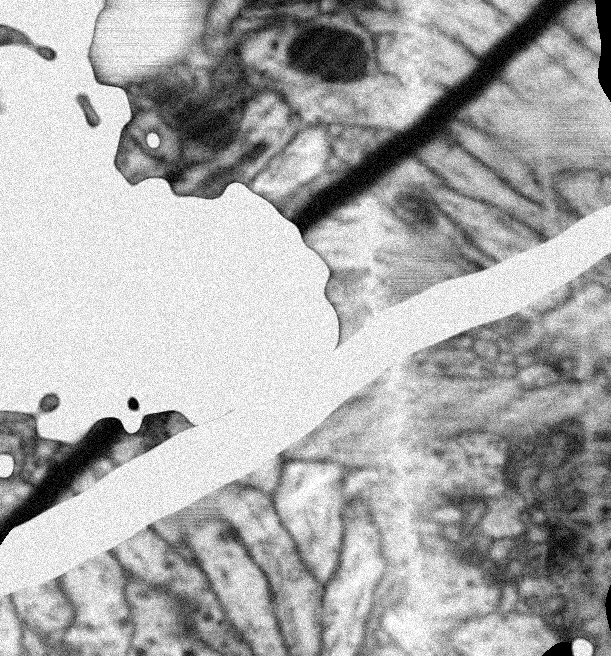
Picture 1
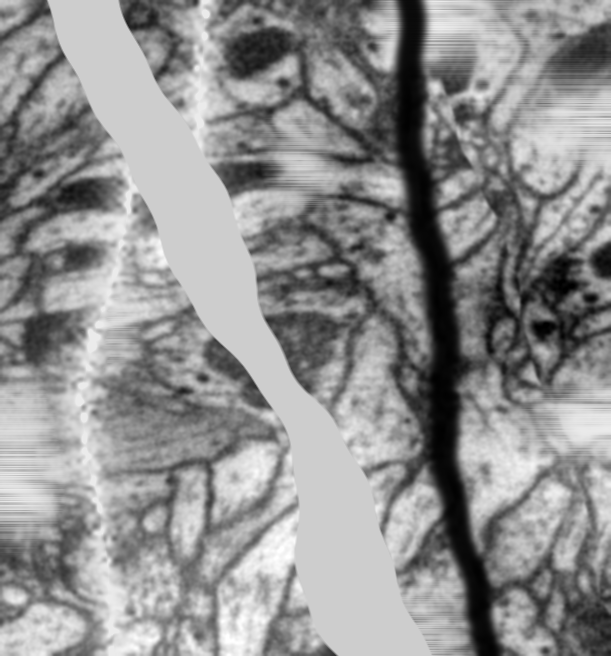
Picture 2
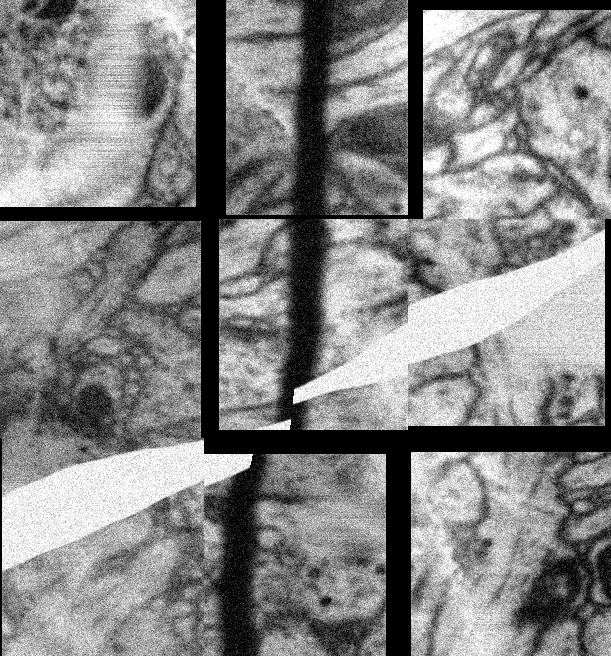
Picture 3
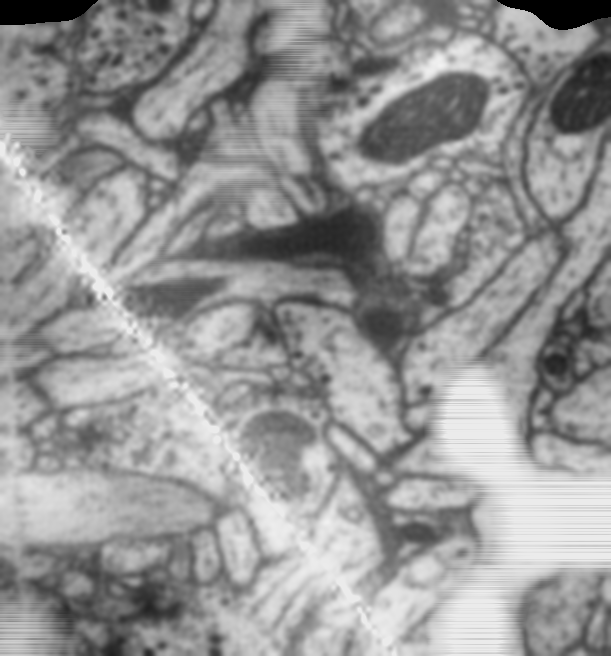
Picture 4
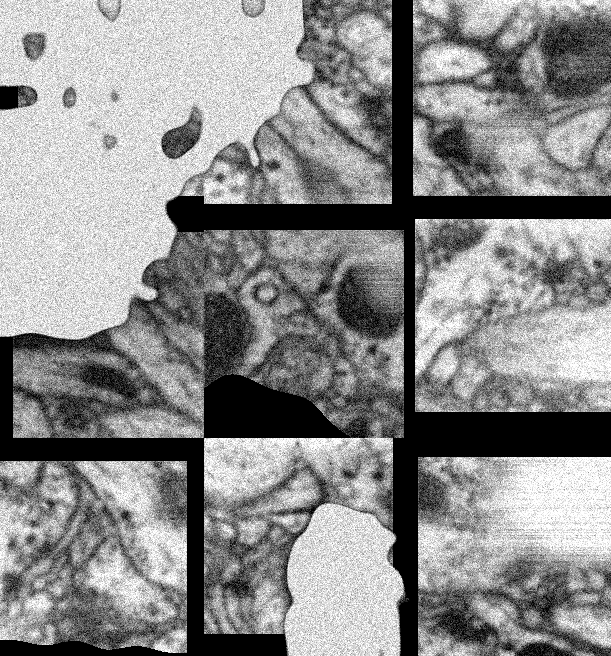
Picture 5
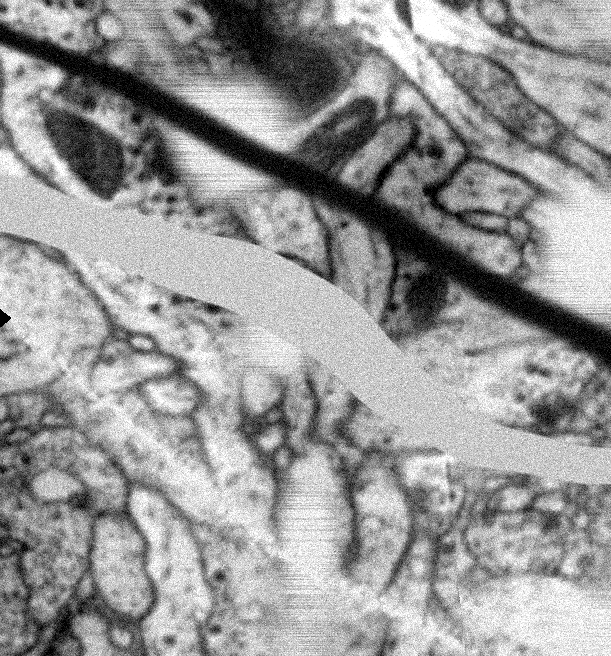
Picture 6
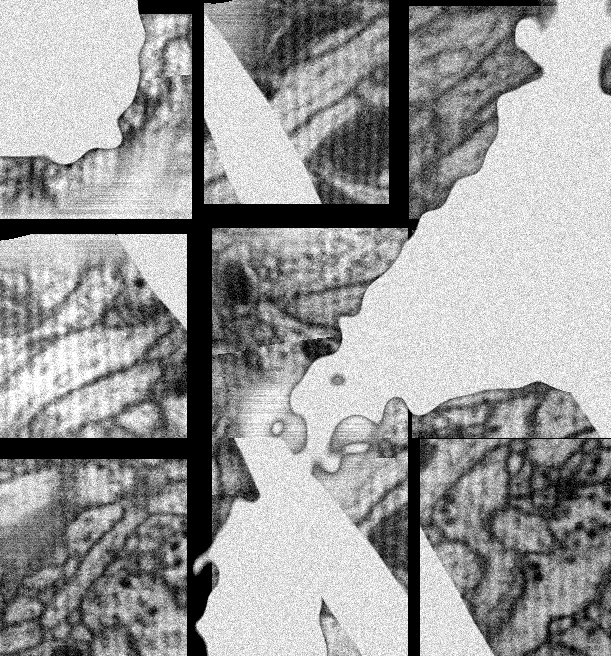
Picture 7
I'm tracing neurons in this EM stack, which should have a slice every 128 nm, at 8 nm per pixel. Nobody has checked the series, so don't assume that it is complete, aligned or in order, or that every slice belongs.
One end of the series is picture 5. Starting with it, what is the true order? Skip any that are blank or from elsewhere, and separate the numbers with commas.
5, 4, 2, 1, 6, 7, 3

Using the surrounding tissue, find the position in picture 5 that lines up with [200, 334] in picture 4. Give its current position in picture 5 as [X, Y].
[26, 411]

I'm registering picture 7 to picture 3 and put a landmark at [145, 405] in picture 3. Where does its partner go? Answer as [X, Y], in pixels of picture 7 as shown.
[284, 296]

